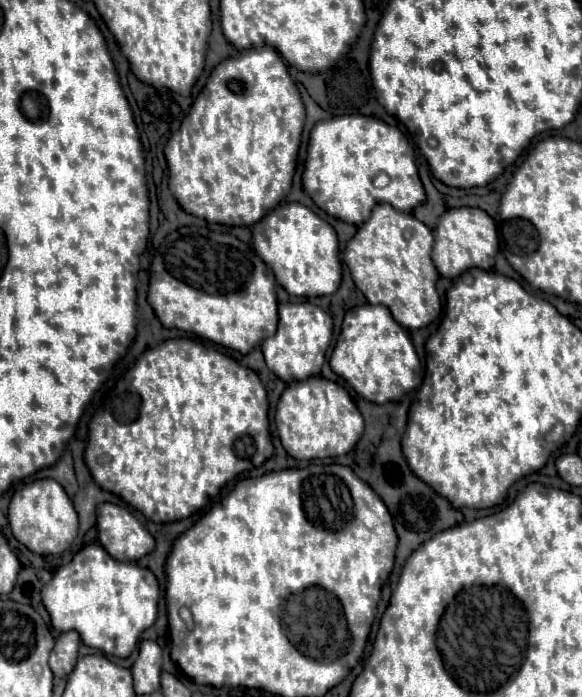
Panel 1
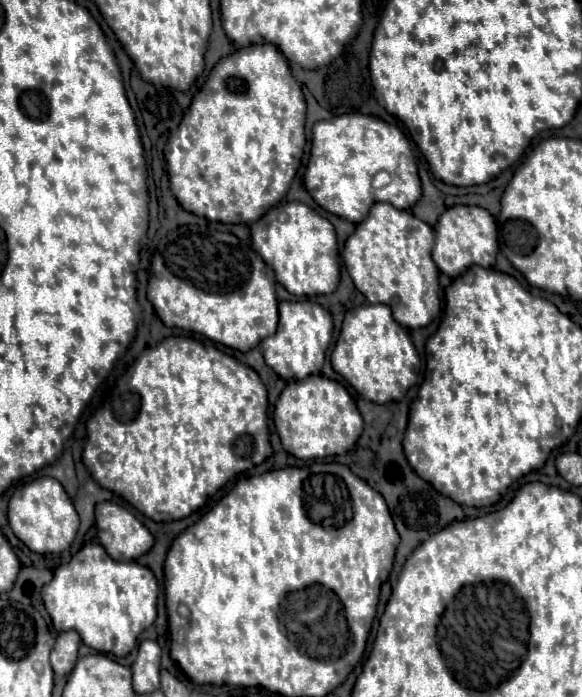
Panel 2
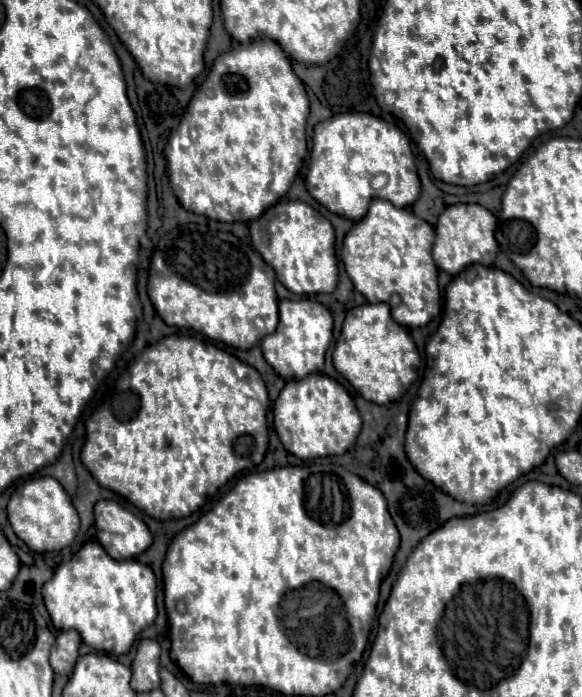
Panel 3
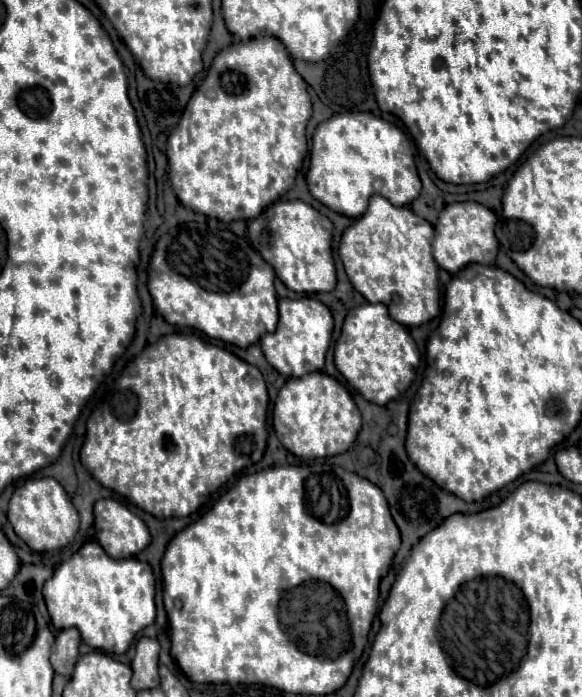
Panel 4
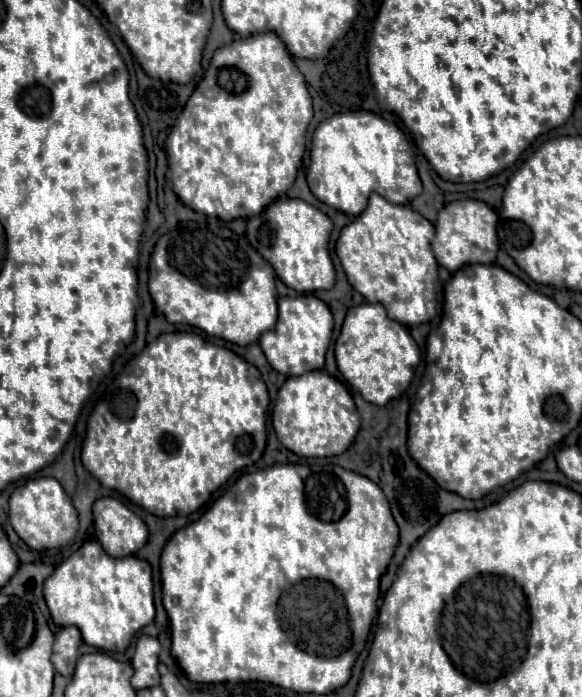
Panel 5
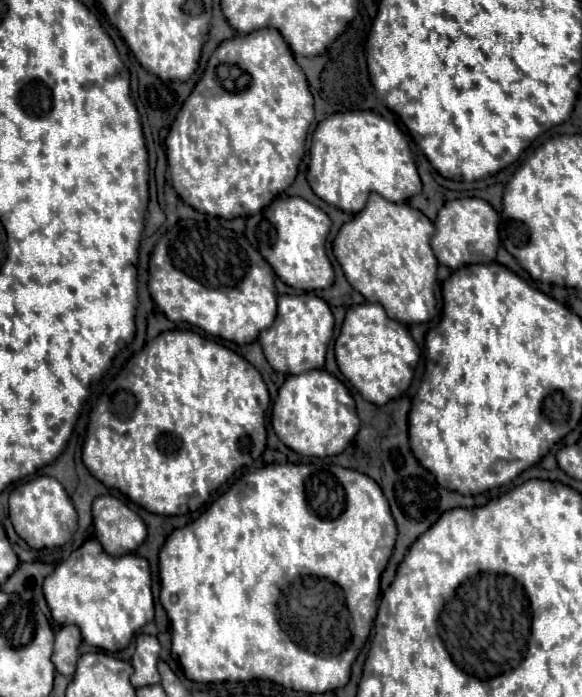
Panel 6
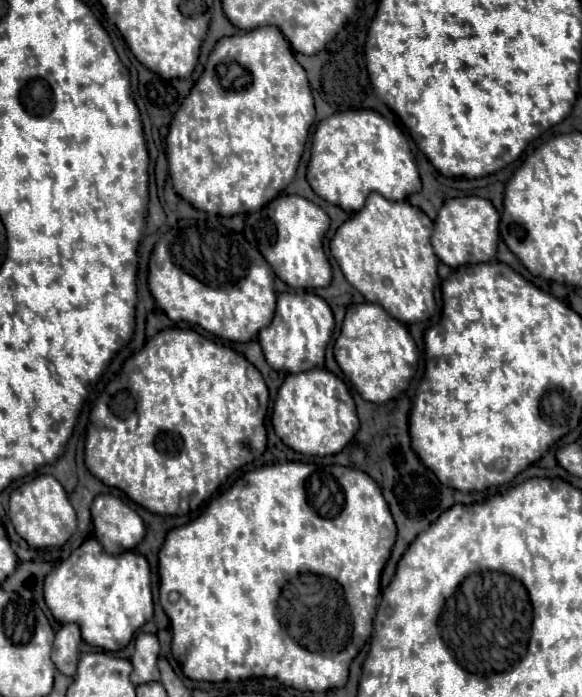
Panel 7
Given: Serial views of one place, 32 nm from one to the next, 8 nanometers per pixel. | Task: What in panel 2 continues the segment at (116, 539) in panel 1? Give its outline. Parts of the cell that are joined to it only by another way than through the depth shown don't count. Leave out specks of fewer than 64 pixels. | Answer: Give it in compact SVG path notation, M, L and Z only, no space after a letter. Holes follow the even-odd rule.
M116 502L96 506L96 530L100 544L114 560L136 560L154 544L148 528Z

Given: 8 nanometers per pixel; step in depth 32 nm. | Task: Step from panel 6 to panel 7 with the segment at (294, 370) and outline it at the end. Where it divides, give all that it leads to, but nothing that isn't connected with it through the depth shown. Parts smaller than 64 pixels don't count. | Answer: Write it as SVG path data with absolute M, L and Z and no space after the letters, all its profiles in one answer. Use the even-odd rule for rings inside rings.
M282 292L278 294L276 312L268 326L258 334L268 364L274 370L304 372L324 366L324 350L334 330L334 314L328 302L312 292Z

